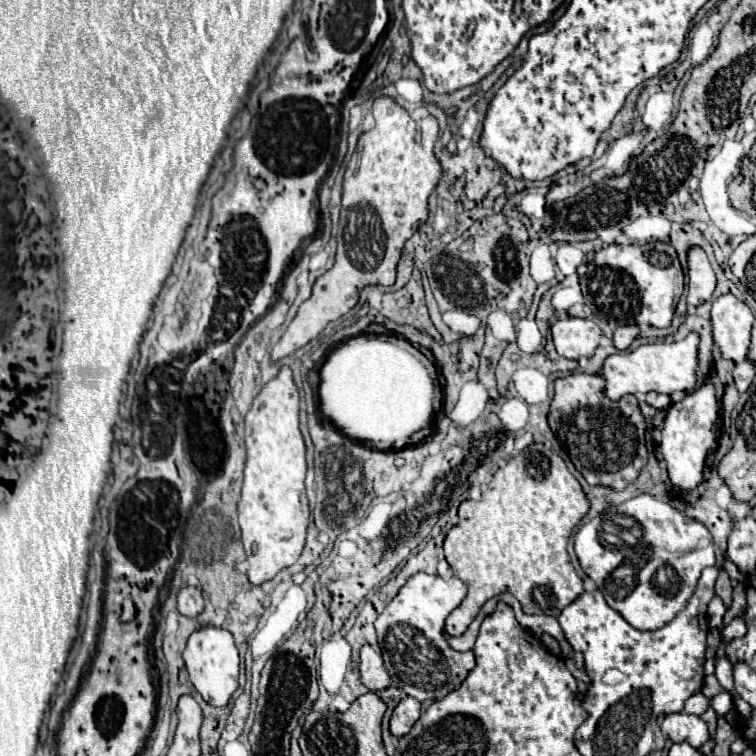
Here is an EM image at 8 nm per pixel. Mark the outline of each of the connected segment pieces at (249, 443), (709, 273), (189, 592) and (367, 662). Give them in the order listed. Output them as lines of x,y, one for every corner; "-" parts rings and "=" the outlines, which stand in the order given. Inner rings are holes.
282,367
278,377
272,379
260,395
254,399
250,413
246,415
246,467
244,467
244,483
242,483
242,497
238,503
240,515
240,529
242,529
242,543
248,557
248,579
252,585
262,585
270,581
280,569
290,567
300,557
304,543
306,543
306,529
310,523
308,499
306,499
306,445
300,433
298,421
298,407
300,395
298,387
292,381
290,367
=
700,247
690,249
688,253
688,303
698,307
710,301
714,287
716,287
716,277
708,263
706,253
=
184,587
178,593
178,611
184,617
198,617
204,611
204,599
198,587
=
364,645
360,651
360,679
370,691
380,691
390,685
390,677
384,669
382,655
370,645

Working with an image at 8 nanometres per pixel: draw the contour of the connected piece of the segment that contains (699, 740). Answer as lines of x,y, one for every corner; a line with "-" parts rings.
672,713
662,721
662,731
674,743
688,743
694,749
700,749
708,741
708,727
698,715
688,713

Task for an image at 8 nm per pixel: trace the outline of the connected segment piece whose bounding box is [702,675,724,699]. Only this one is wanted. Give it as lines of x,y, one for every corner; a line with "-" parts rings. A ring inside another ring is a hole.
710,675
710,677
706,677
704,679
704,687
702,687
702,693
708,697
708,699
712,699
716,693
720,693
720,691
724,691
720,685
718,685
718,681
716,681
716,677
714,675

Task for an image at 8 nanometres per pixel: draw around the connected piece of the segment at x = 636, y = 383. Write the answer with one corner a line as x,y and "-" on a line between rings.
690,333
686,339
676,343
654,343
654,345
640,345
634,351
622,351
618,355
610,355
604,361
602,375
606,379
606,395
612,401
618,401
622,395
628,393
666,393
672,395
674,391
692,393
696,387
696,369
698,369
698,345
700,335

